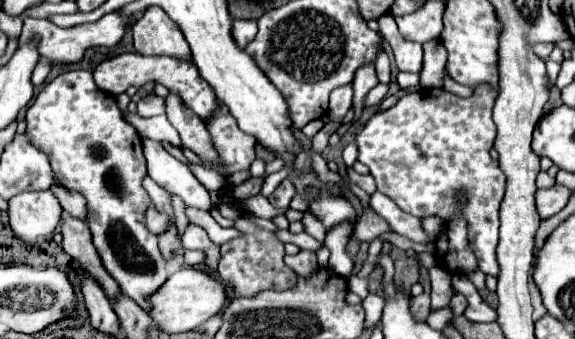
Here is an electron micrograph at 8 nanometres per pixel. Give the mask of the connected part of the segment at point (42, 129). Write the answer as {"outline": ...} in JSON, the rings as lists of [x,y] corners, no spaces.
{"outline":[[[89,70],[59,74],[41,90],[25,120],[31,142],[47,152],[57,180],[87,198],[87,222],[103,266],[119,282],[123,294],[149,312],[147,296],[165,284],[167,262],[157,248],[157,236],[143,224],[151,198],[141,184],[147,176],[141,136],[123,120],[115,98],[97,88]]]}

